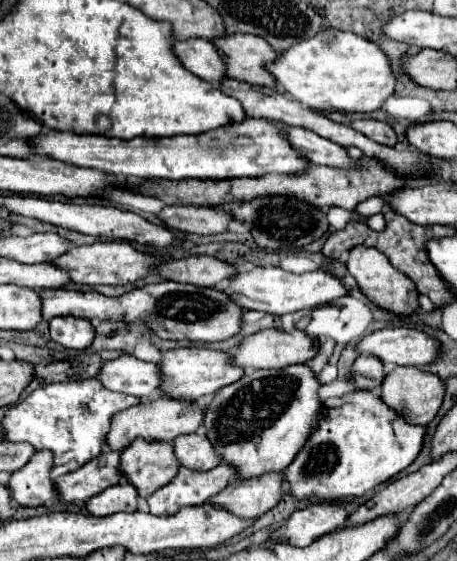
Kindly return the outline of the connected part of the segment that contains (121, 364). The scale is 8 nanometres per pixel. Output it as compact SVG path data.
M121 355L105 361L97 379L109 391L121 391L135 397L149 395L157 383L161 383L161 379L157 379L155 363L139 361L133 355Z

